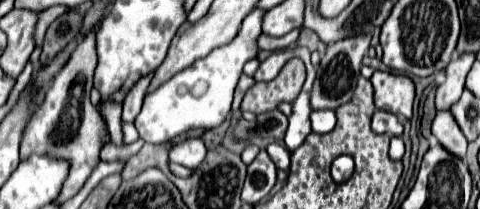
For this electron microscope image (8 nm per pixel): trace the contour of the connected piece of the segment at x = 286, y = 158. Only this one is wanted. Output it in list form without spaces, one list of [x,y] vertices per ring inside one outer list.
[[[270,144],[266,150],[268,150],[272,162],[274,162],[280,170],[288,170],[288,166],[290,166],[290,152],[288,152],[282,144]]]

